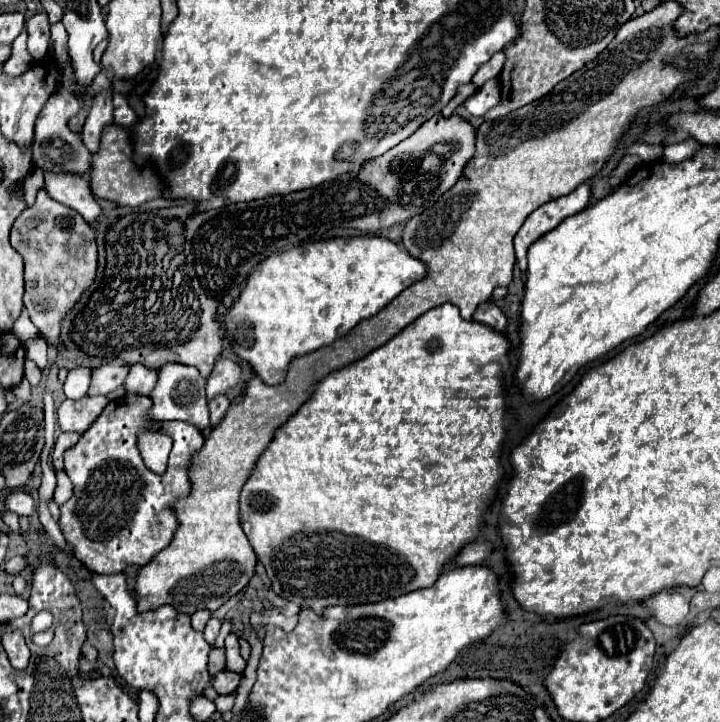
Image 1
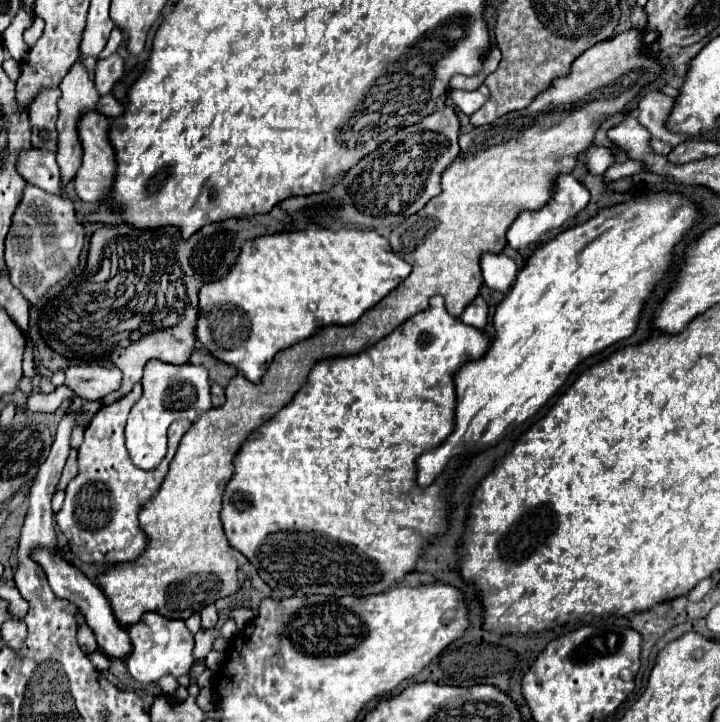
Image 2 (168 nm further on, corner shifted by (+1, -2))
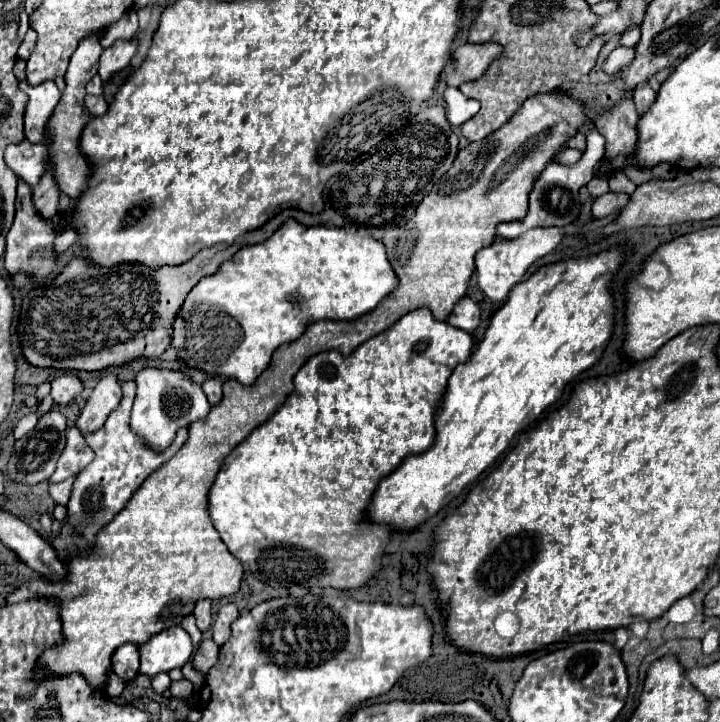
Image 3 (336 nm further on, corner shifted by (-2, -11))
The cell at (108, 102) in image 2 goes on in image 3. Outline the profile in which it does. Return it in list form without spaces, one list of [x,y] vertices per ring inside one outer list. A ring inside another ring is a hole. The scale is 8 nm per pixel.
[[[85,96],[85,106],[93,116],[103,116],[109,110],[109,104],[103,100],[103,96]]]

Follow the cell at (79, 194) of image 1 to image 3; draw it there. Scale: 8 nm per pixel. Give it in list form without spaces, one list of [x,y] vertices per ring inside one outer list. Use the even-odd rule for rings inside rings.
[[[23,140],[21,144],[9,144],[5,150],[5,162],[29,186],[39,184],[47,170],[47,158],[49,150],[45,144],[29,144],[29,140]]]

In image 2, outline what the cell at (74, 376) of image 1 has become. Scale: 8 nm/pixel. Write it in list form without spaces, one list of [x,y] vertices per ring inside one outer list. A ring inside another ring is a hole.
[[[64,385],[56,387],[56,391],[50,393],[50,395],[46,395],[46,393],[32,393],[28,397],[26,409],[28,411],[40,411],[40,413],[52,413],[52,411],[56,411],[60,407],[60,403],[64,399],[70,399],[72,395],[74,393],[68,387],[64,387]]]

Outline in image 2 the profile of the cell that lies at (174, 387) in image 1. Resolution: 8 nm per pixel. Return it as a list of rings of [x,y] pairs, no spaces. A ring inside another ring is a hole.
[[[148,361],[142,377],[142,397],[134,403],[126,425],[126,447],[130,459],[140,469],[154,469],[166,455],[166,431],[178,419],[194,421],[206,413],[210,405],[208,371],[200,365],[172,365],[162,361]]]

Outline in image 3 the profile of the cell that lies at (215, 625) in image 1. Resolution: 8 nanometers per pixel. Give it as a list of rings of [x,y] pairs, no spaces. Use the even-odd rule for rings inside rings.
[[[199,600],[195,606],[195,618],[197,618],[197,626],[199,630],[209,630],[213,626],[213,614],[211,614],[211,600]]]

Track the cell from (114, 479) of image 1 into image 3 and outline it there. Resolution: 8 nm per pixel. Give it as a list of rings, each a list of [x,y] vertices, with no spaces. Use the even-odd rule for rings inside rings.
[[[133,380],[125,382],[123,384],[123,398],[121,398],[121,404],[117,406],[117,410],[113,410],[109,414],[109,418],[101,430],[87,434],[87,438],[85,438],[87,444],[91,446],[91,450],[95,452],[95,458],[85,470],[79,472],[77,482],[73,484],[71,500],[67,504],[67,514],[69,516],[83,516],[83,518],[89,518],[91,522],[95,522],[95,524],[69,524],[71,528],[77,530],[77,534],[87,544],[93,544],[97,540],[99,530],[105,528],[103,524],[109,524],[109,520],[113,520],[113,516],[117,516],[117,512],[121,512],[125,508],[129,498],[143,484],[143,480],[151,472],[161,468],[167,460],[171,460],[187,440],[187,428],[181,428],[177,432],[173,444],[163,454],[153,454],[151,450],[147,450],[129,428],[129,416],[131,416],[135,392],[137,392],[137,384]],[[97,522],[103,522],[103,524],[97,524]]]

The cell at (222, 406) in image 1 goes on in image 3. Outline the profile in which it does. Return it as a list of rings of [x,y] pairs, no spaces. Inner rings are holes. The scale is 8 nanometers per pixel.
[[[213,378],[213,380],[207,380],[207,382],[203,382],[203,392],[207,394],[207,398],[209,398],[211,406],[221,402],[221,398],[223,398],[221,386],[223,386],[223,380],[221,380],[221,378]]]

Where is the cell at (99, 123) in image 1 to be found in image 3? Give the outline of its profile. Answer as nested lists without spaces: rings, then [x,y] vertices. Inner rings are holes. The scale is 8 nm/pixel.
[[[137,38],[121,40],[119,44],[113,44],[111,48],[107,48],[101,54],[101,60],[99,60],[99,76],[101,76],[101,80],[107,82],[115,72],[129,66],[135,52],[137,52]]]

